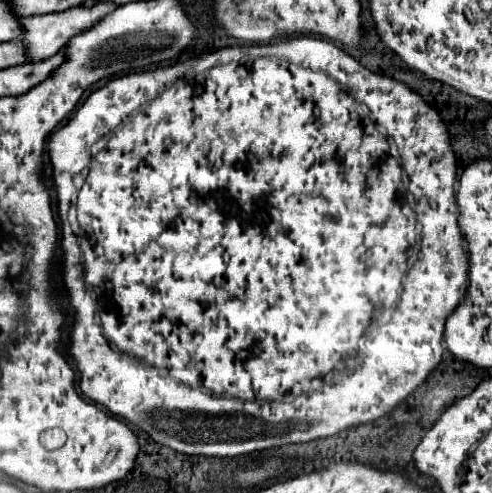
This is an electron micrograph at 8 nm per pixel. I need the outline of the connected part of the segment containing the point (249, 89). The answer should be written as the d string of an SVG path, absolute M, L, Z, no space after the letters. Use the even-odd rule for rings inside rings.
M299 36L283 38L274 42L273 45L251 45L249 49L243 47L224 47L207 53L202 53L201 59L193 59L189 63L171 64L175 67L165 67L165 69L155 69L155 71L137 71L137 73L129 73L117 79L111 79L105 87L93 91L85 103L75 111L75 115L71 117L71 121L67 125L63 125L61 129L57 129L51 139L49 139L49 159L53 165L53 179L55 179L55 189L59 195L59 217L61 217L61 240L60 247L62 250L62 258L60 260L60 273L62 276L62 287L67 289L69 295L69 303L71 309L75 311L75 323L73 323L73 333L71 333L71 347L69 353L75 357L75 363L79 367L81 373L81 391L85 397L89 397L91 401L97 401L99 405L105 405L107 411L111 411L113 415L127 419L129 423L133 423L135 427L143 429L145 433L149 433L149 437L153 437L157 443L167 445L179 453L187 453L187 455L219 455L219 457L235 457L235 455L243 455L243 453L251 453L251 451L263 451L263 449L271 449L271 447L281 447L281 445L289 445L289 443L303 443L303 441L311 441L311 439L319 439L319 437L329 437L335 435L339 431L345 431L353 425L361 425L361 423L369 423L375 421L387 413L391 413L409 393L413 393L425 379L427 375L439 365L441 355L443 355L443 327L445 327L445 319L455 311L455 307L463 301L463 289L467 287L467 255L465 255L465 241L463 235L459 231L459 223L457 223L457 203L455 203L455 171L457 171L457 163L455 163L455 153L451 149L451 141L449 141L449 131L445 127L445 123L441 121L441 115L423 101L421 95L413 93L409 87L405 87L403 83L385 77L385 75L377 75L371 73L369 69L361 67L351 55L339 49L330 41L325 41L322 38ZM385 135L395 143L399 155L401 155L401 167L397 171L397 163L385 165L385 161L391 161L389 155L389 139L385 139ZM107 139L105 149L99 151L97 155L91 153L91 147L101 141ZM403 175L409 175L409 191L415 195L415 213L413 209L407 205L405 201L405 189L399 187L399 183L391 183L399 181ZM381 189L395 189L393 195L381 195ZM415 215L417 221L421 223L421 251L419 251L419 259L417 263L407 271L407 251L409 247L415 245L417 241L417 233L415 233ZM391 315L391 321L385 323L385 317ZM359 383L367 383L367 393L359 393ZM285 395L299 395L293 397L291 401L277 401L277 403L257 403L257 401L243 401L243 399L267 399L267 401L275 401L275 399L283 399Z

